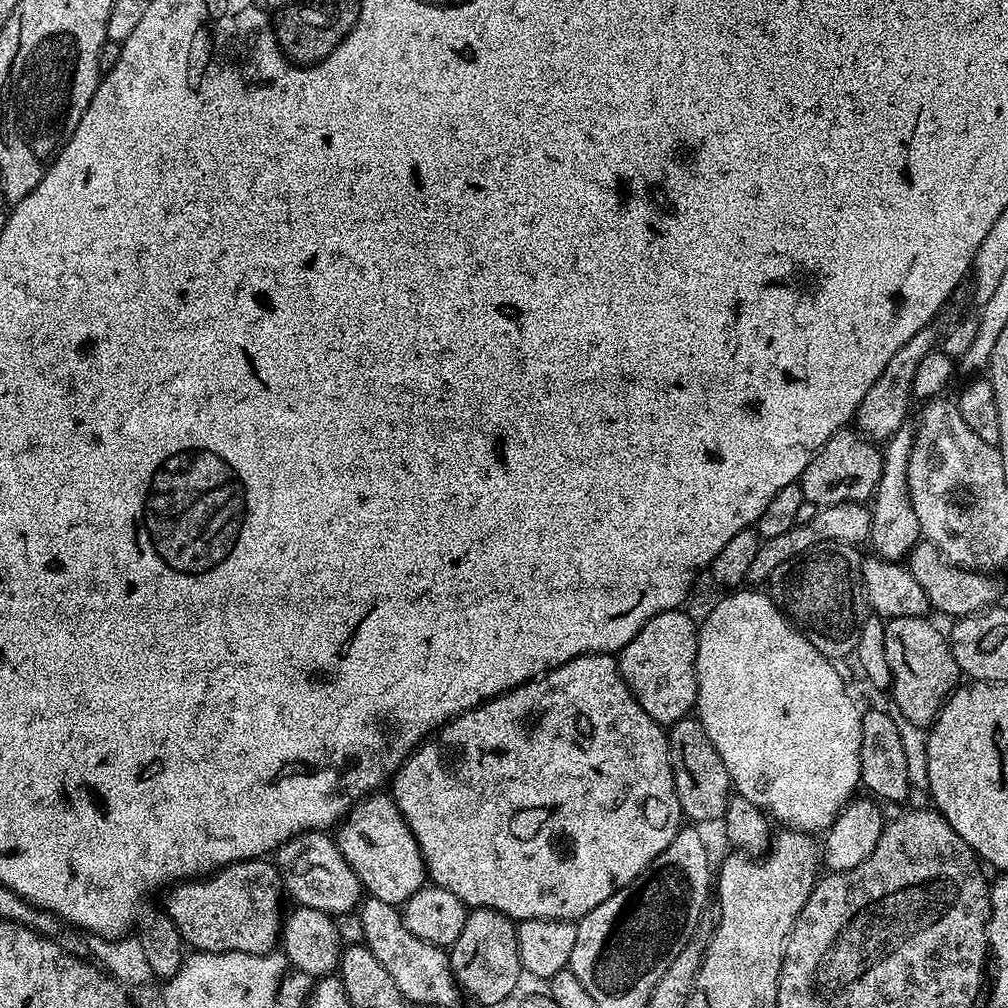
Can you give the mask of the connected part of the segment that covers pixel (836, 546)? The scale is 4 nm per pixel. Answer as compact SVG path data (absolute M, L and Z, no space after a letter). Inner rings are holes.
M818 542L802 554L786 558L766 582L767 591L789 624L833 662L855 653L860 627L870 612L864 599L862 556L856 552L851 544Z

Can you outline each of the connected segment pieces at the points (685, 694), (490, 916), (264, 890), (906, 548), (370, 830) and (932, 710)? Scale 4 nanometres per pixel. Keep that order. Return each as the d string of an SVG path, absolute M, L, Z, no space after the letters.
M684 610L660 612L618 653L621 678L642 710L662 726L678 723L696 708L697 639L697 621L692 621Z
M474 908L469 911L466 922L462 926L462 934L450 946L452 972L465 997L473 996L480 1004L500 1004L520 984L522 969L518 954L518 938L516 924L509 916L493 908Z
M261 858L259 860L243 860L237 864L226 864L219 872L209 874L203 878L193 878L185 880L173 887L167 893L168 906L166 905L167 916L173 920L174 926L177 927L185 945L191 946L198 952L241 952L242 954L266 955L267 952L273 951L282 940L282 912L280 916L280 903L286 900L284 883L280 881L280 871L276 869L275 863L271 859Z
M911 427L899 428L883 445L882 478L878 480L876 493L872 496L872 538L870 548L881 560L903 561L912 547L922 539L918 514L914 514L914 506L910 498L910 482L908 467L910 466L910 450L914 446L915 431Z
M391 795L364 797L340 821L334 839L342 858L346 858L360 880L361 889L368 896L403 906L411 896L418 894L420 888L425 887L426 873L420 847Z
M911 616L894 618L884 625L886 658L890 658L892 671L890 695L896 699L899 715L921 726L931 725L962 680L949 637L945 633L943 636L930 621L928 616Z

